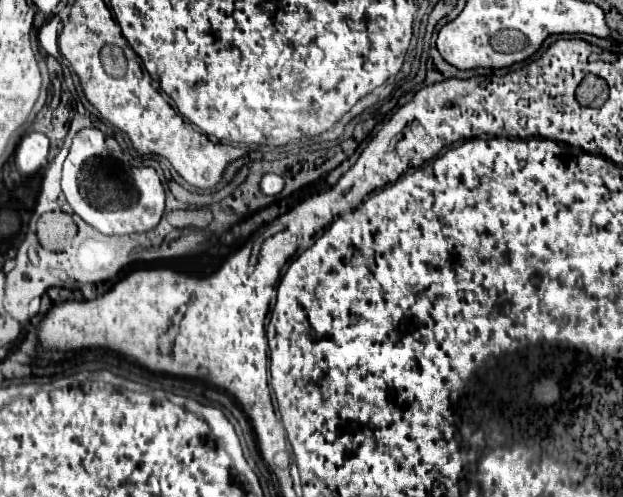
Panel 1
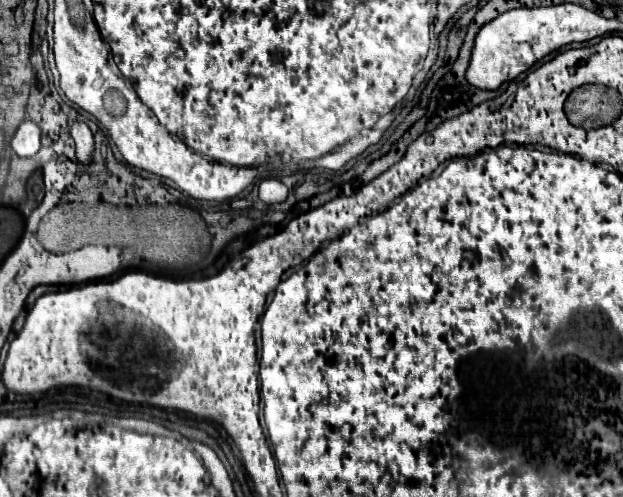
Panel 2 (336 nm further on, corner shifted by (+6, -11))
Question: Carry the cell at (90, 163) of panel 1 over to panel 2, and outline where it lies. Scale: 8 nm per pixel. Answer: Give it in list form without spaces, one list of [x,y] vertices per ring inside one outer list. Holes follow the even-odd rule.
[[[74,122],[70,126],[70,134],[76,142],[76,156],[78,156],[78,162],[84,166],[84,164],[90,164],[92,160],[92,150],[94,150],[94,138],[92,138],[92,132],[90,128],[84,124],[84,122]]]

